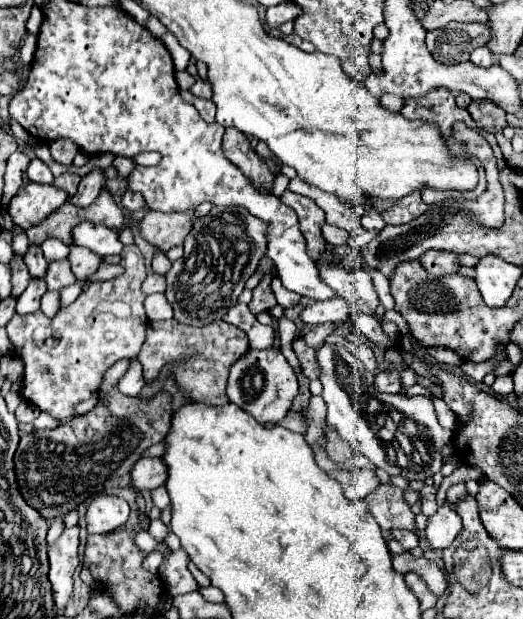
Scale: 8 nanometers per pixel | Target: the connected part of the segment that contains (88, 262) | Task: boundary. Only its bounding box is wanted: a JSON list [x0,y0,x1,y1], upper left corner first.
[68,244,102,280]

